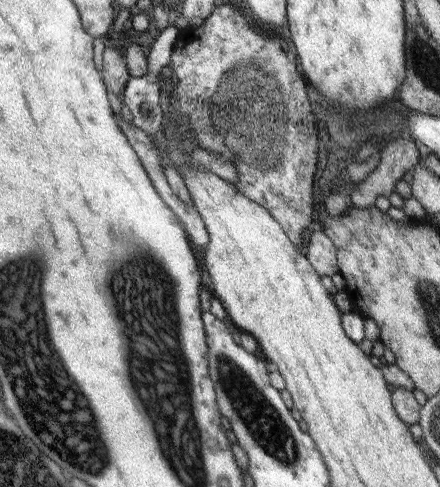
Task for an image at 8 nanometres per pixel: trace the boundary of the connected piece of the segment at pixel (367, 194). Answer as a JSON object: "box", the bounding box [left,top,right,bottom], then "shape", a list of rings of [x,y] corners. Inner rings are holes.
{"box":[351,137,420,209],"shape":[[[395,137],[387,140],[381,151],[379,165],[361,183],[357,183],[351,191],[352,207],[361,209],[369,208],[375,205],[375,201],[379,195],[389,198],[391,194],[396,193],[396,183],[400,179],[408,178],[413,165],[417,161],[420,161],[420,159],[419,150],[412,139],[398,139]]]}

